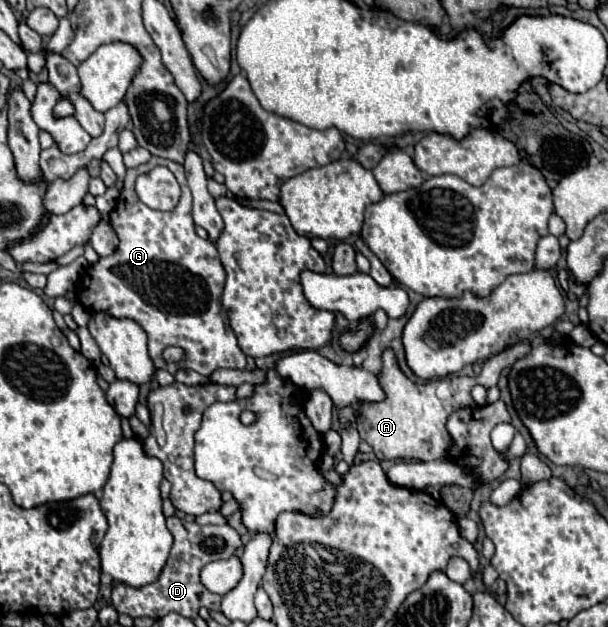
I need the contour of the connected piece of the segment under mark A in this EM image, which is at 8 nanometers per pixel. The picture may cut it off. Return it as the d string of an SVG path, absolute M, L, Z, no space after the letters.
M520 342L516 346L510 346L502 350L500 354L488 358L482 366L482 372L476 378L468 376L452 376L450 382L454 386L454 394L446 400L436 396L438 380L430 380L424 384L412 382L396 362L396 354L392 348L386 348L382 352L382 370L378 374L378 382L386 394L382 402L360 402L358 406L358 432L360 438L366 440L378 460L398 460L398 458L414 458L414 460L438 460L444 458L448 452L448 432L446 432L446 420L452 410L458 410L460 406L476 406L476 402L470 396L472 386L482 384L486 388L496 386L500 374L504 368L510 368L516 360L524 358L530 352L530 342Z

